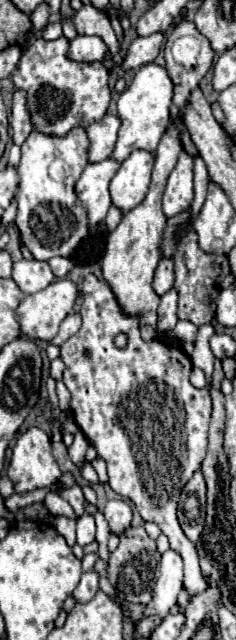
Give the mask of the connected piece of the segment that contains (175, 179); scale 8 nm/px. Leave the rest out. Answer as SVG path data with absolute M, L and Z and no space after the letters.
M182 152L176 168L168 178L168 186L162 198L164 214L168 218L178 216L180 212L190 208L192 200L194 200L194 162L186 152Z

